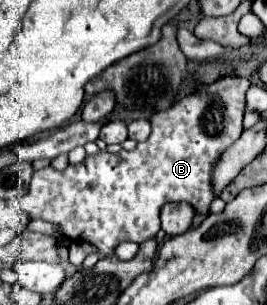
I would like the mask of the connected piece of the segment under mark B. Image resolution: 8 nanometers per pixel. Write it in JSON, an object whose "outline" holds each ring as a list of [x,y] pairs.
{"outline":[[[225,77],[225,79],[217,79],[215,83],[201,85],[197,91],[185,95],[177,105],[173,105],[173,109],[155,113],[155,115],[151,117],[151,135],[149,135],[149,139],[143,141],[143,143],[137,143],[137,147],[135,147],[133,151],[119,151],[117,155],[109,155],[107,151],[99,151],[95,157],[87,157],[87,161],[85,161],[83,165],[77,165],[77,167],[69,165],[63,173],[55,171],[53,167],[45,167],[45,169],[41,169],[41,171],[35,171],[35,173],[33,173],[33,179],[31,179],[31,185],[29,185],[29,191],[21,197],[21,209],[23,209],[31,219],[43,219],[43,221],[55,223],[57,229],[59,229],[63,235],[67,235],[69,239],[73,239],[73,241],[87,241],[87,243],[95,245],[103,257],[111,255],[111,253],[113,253],[113,247],[119,245],[119,243],[123,243],[123,241],[143,243],[143,241],[147,241],[147,239],[155,237],[155,233],[159,231],[159,211],[161,211],[161,207],[163,207],[165,203],[171,203],[171,201],[187,201],[187,203],[195,209],[197,215],[205,215],[205,217],[211,215],[211,203],[213,203],[213,199],[217,197],[217,195],[213,193],[213,189],[211,189],[211,173],[213,173],[213,169],[215,169],[219,157],[223,155],[223,151],[225,151],[227,147],[231,147],[231,145],[239,139],[239,135],[243,133],[243,115],[245,115],[245,105],[243,105],[243,101],[245,101],[245,93],[247,93],[249,85],[251,85],[249,79],[245,79],[245,77]]]}

